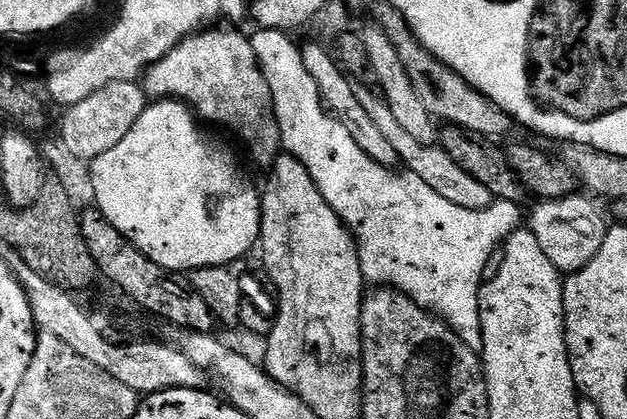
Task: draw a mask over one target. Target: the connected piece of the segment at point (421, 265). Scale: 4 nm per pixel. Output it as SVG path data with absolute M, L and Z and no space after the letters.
M258 29L256 33L251 38L253 51L271 88L273 115L279 124L284 153L297 158L299 164L307 168L323 200L331 204L339 220L353 235L366 283L377 288L398 290L400 294L415 300L415 304L419 304L424 310L429 310L438 318L444 318L445 323L463 340L463 344L467 344L467 348L480 352L483 348L479 312L481 288L486 281L493 253L495 258L503 243L516 230L522 229L522 207L516 202L495 200L485 210L459 208L456 204L451 204L451 200L439 196L439 192L434 192L410 170L390 168L371 160L371 156L367 156L367 152L363 152L359 144L355 144L355 136L351 136L351 132L343 128L339 119L326 110L315 80L311 80L311 72L307 72L307 67L303 64L298 43L293 43L289 39L292 37L284 30Z

